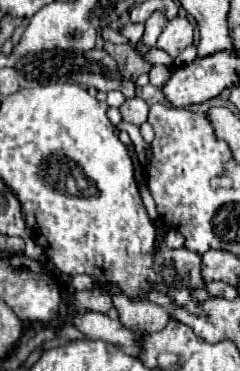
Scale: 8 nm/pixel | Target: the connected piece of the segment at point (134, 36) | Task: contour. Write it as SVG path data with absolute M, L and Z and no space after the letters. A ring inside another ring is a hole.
M126 23L126 25L122 25L120 27L120 33L136 47L136 43L140 41L140 29L144 29L144 25L142 23Z

